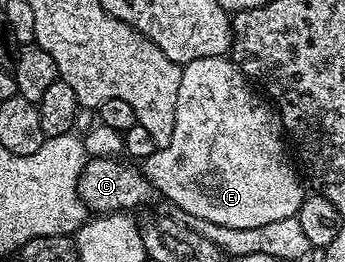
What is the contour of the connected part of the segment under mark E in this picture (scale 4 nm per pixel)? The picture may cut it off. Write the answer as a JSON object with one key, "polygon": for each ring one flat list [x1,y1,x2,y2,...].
{"polygon":[[218,55,200,58,182,66,178,100,175,103,175,129,172,130,171,141,167,146,158,148,155,154,145,159,141,168,149,179,149,183,152,184,159,195,162,194,177,208,191,215,194,220,205,220,211,224,223,225,225,228,255,228,256,226,267,225,268,222,296,218,300,207,302,207,303,200,307,196,306,190,303,191,301,181,294,167,289,164,289,157,282,137,284,139,285,130,276,108,254,89,250,80,246,78,241,68,233,60]]}

